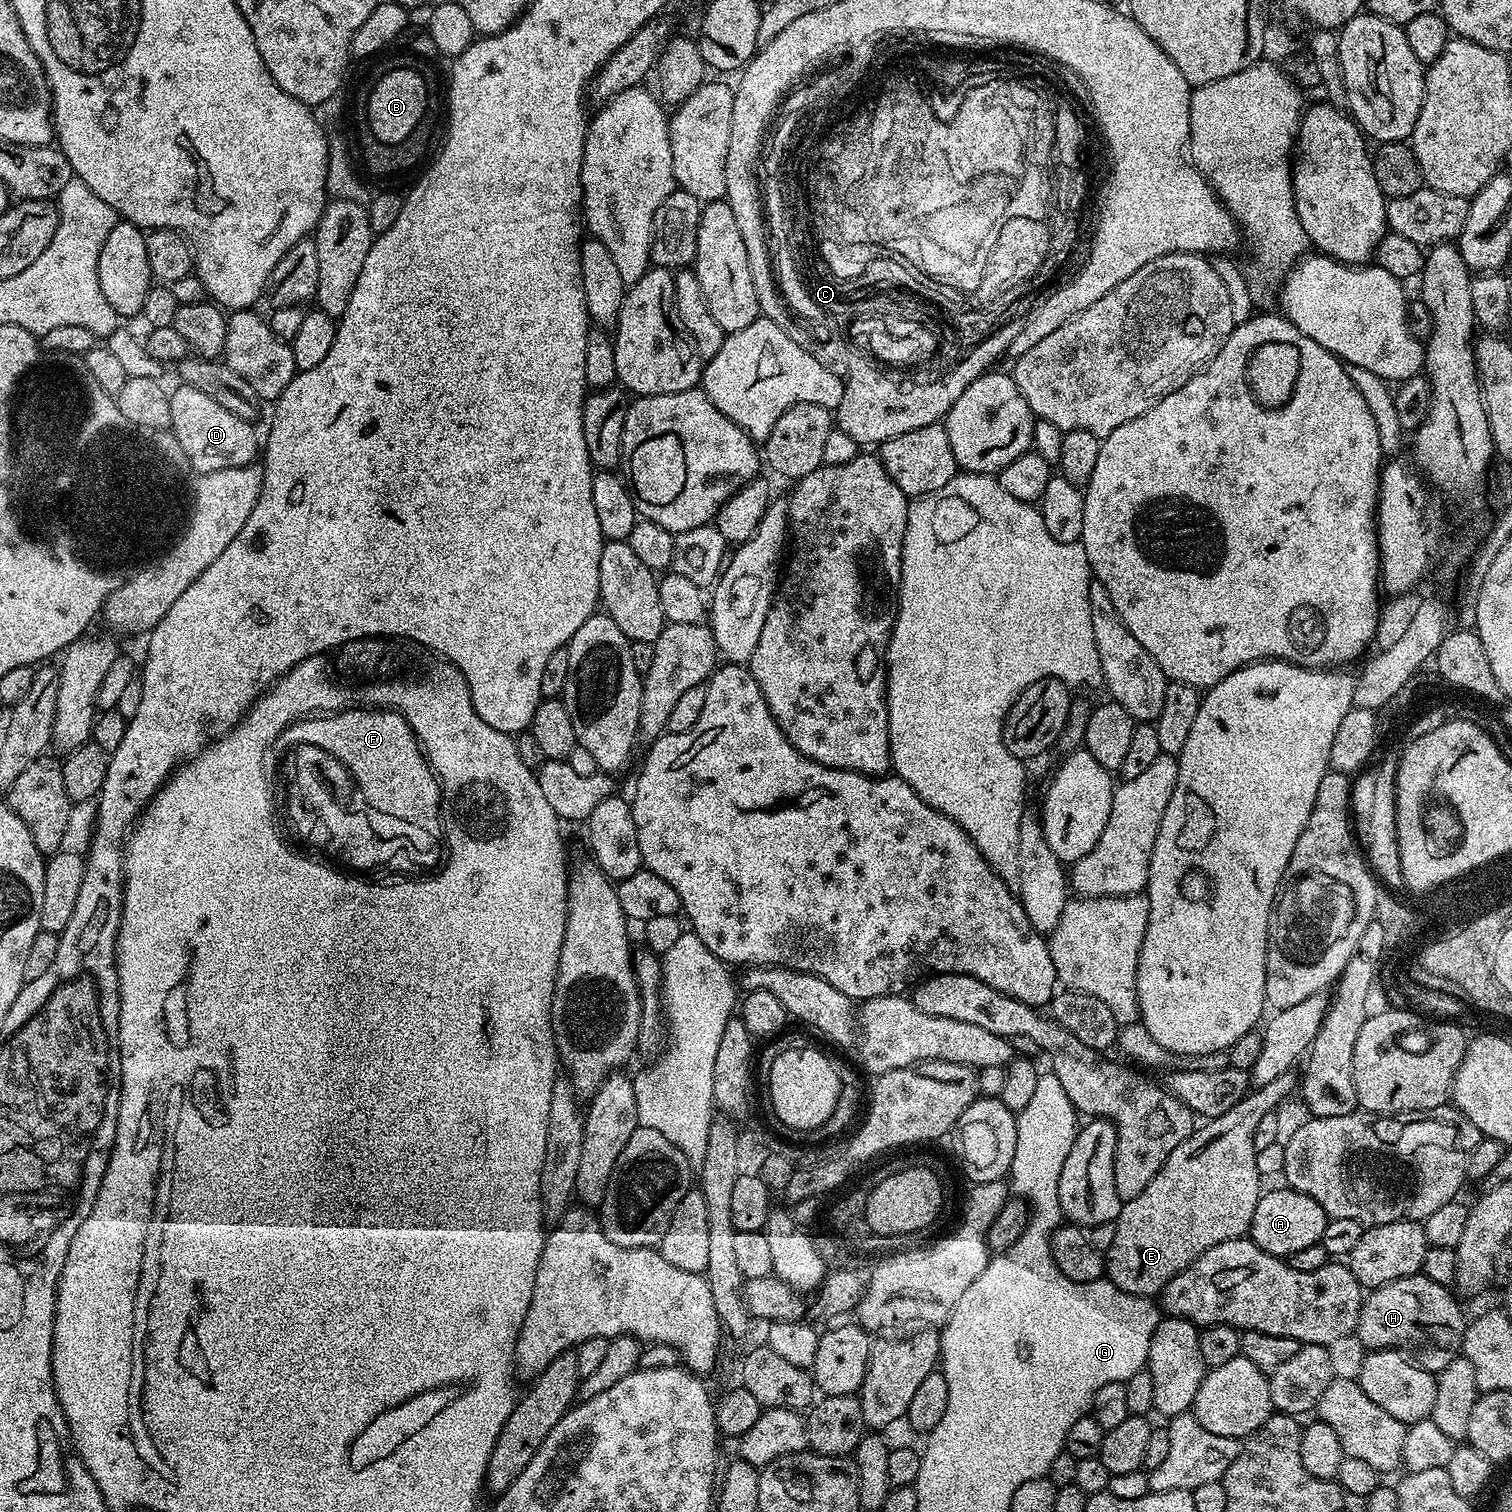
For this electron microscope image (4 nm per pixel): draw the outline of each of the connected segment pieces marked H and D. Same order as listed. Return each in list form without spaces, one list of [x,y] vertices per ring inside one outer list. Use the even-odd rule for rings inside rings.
[[[1424,1275],[1400,1277],[1381,1288],[1371,1289],[1365,1295],[1354,1336],[1368,1350],[1420,1348],[1419,1363],[1427,1372],[1435,1374],[1457,1363],[1464,1347],[1466,1319],[1455,1300],[1457,1297],[1451,1291],[1448,1293],[1438,1281]]]
[[[180,384],[171,389],[170,430],[178,438],[186,458],[197,473],[226,470],[234,466],[246,466],[253,463],[258,456],[258,440],[253,421],[237,418],[230,414],[219,402],[213,402],[207,394],[201,394],[189,384]]]

